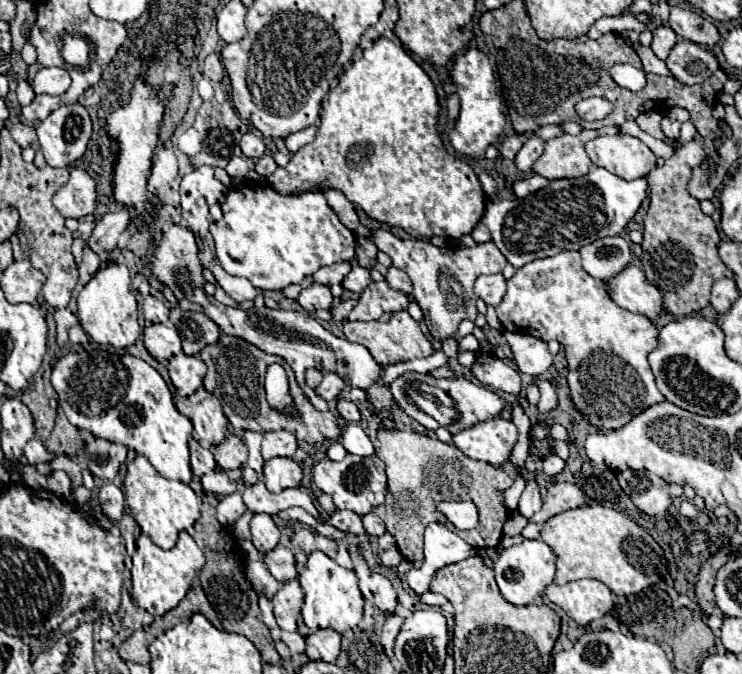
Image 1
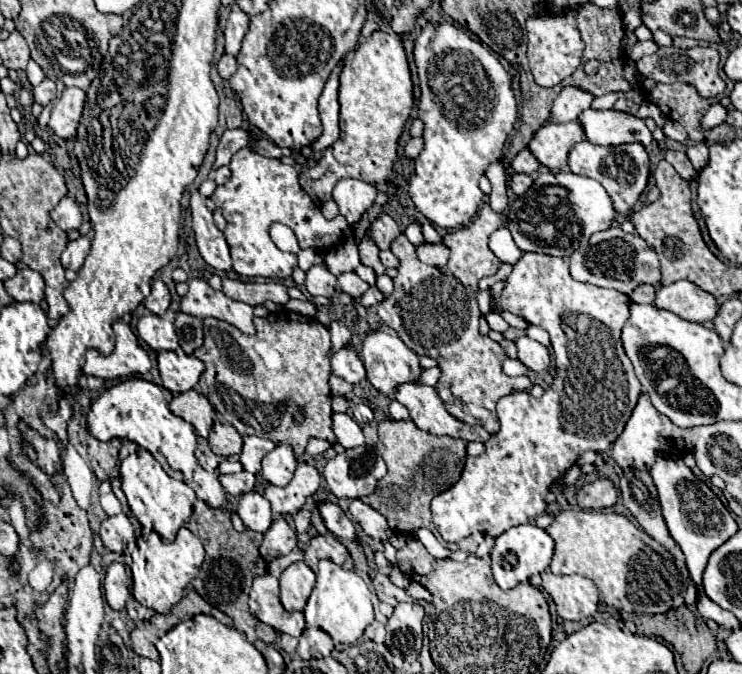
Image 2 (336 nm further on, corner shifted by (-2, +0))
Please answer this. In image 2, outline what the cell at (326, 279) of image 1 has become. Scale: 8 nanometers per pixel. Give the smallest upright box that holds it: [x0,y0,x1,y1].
[323,241,361,275]

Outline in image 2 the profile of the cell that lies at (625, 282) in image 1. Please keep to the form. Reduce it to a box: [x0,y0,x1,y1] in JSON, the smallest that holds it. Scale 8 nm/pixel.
[653,281,717,323]

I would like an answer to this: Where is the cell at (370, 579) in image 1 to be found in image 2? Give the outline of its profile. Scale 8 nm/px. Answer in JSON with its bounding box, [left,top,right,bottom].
[319,503,357,541]

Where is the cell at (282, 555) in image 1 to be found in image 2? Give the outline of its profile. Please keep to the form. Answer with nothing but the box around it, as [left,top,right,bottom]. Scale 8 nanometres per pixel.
[259,517,297,563]

